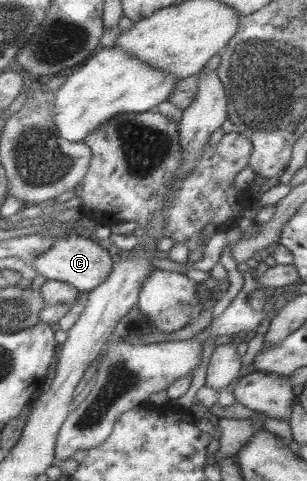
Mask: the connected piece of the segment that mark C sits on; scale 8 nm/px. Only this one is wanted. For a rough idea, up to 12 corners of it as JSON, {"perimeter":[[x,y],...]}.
{"perimeter":[[73,231],[32,257],[45,280],[84,295],[107,278],[115,258]]}

